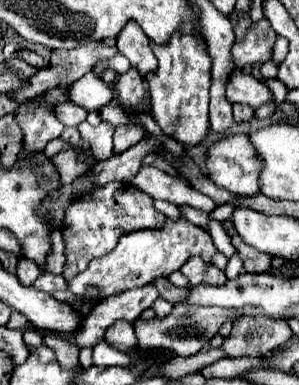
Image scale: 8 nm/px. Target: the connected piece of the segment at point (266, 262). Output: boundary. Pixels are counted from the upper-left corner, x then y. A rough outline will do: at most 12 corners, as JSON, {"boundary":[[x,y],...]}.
{"boundary":[[232,230],[232,246],[246,272],[270,270],[270,256],[244,244]]}

